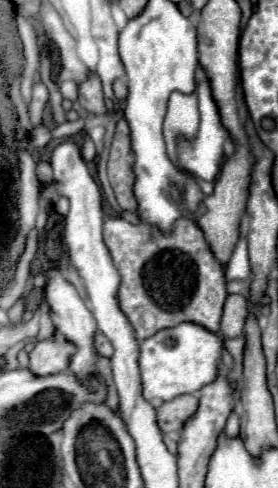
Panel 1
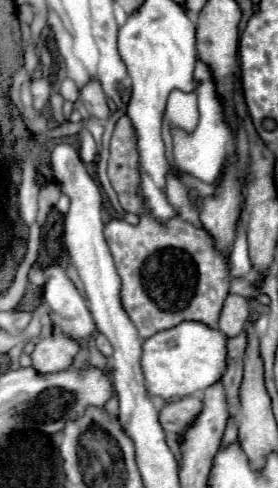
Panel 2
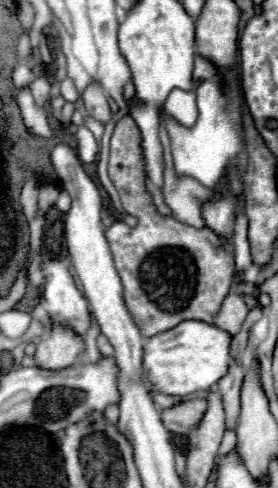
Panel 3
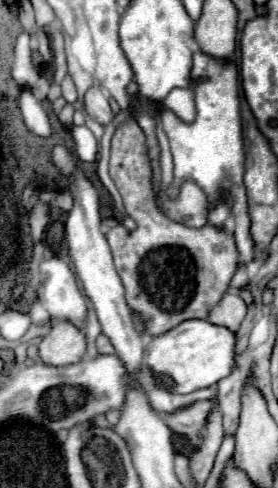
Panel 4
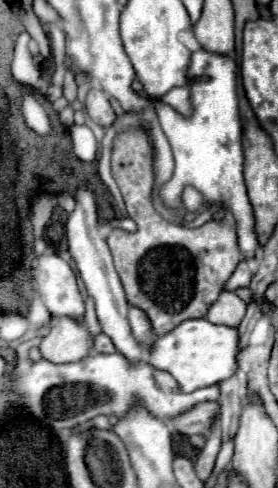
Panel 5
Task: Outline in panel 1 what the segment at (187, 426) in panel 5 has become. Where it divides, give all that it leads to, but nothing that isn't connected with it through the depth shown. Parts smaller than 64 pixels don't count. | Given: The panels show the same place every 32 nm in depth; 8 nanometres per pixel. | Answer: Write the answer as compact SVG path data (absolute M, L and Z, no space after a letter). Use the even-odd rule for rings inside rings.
M182 394L170 402L162 402L156 408L156 420L158 428L162 432L178 432L184 426L184 420L196 412L196 396L194 394Z

